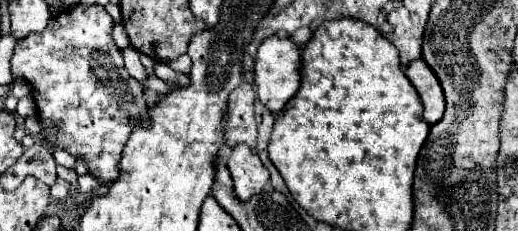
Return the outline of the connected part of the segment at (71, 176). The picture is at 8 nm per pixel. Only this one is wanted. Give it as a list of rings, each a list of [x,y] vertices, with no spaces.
[[[57,166],[57,176],[59,178],[63,178],[63,180],[67,180],[69,184],[71,184],[71,194],[75,192],[75,188],[77,188],[77,172],[73,170],[73,168],[65,168],[65,166]]]

